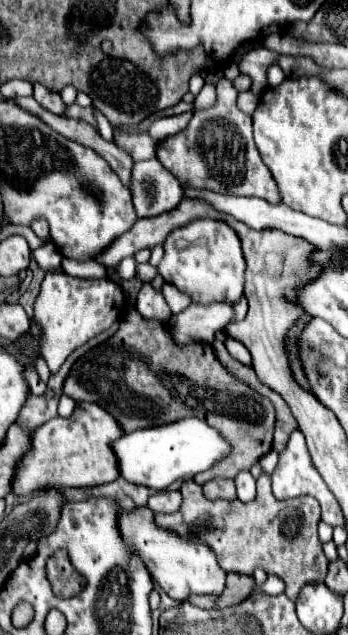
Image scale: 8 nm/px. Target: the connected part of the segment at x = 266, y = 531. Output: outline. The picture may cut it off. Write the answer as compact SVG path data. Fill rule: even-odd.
M261 474L261 478L257 480L257 498L249 504L243 504L239 500L227 502L227 500L207 500L201 492L201 486L193 480L183 482L179 480L172 484L168 489L179 490L183 494L183 506L181 510L173 512L173 514L155 514L155 524L175 532L177 536L195 536L199 542L205 542L207 546L211 546L211 550L215 552L215 558L219 562L219 566L225 572L237 572L237 574L253 574L255 568L263 568L267 574L277 574L283 582L285 582L285 594L289 600L297 600L299 590L309 584L309 582L323 582L325 574L327 574L327 564L329 560L323 554L319 536L317 536L317 522L321 520L319 514L319 504L315 498L311 496L299 496L299 498L291 498L291 500L275 500L273 492L271 492L271 478L267 474Z

